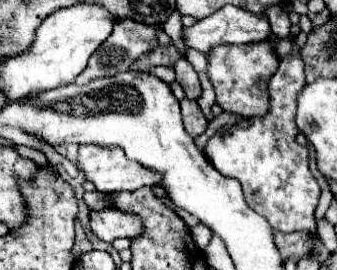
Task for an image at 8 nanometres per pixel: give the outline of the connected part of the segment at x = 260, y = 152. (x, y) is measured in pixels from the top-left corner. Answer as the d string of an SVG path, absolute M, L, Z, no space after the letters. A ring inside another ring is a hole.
M291 40L293 52L285 58L281 58L277 72L271 76L269 80L269 112L265 116L255 116L255 118L245 118L233 126L223 126L219 128L207 142L205 146L205 156L211 160L211 164L215 166L215 170L219 170L223 176L229 178L237 178L243 186L245 198L249 202L249 208L253 208L257 214L265 216L269 220L269 224L273 226L273 230L281 230L281 232L305 232L315 236L315 218L313 212L317 208L319 196L321 196L321 188L319 182L315 180L313 172L309 170L309 150L307 146L299 146L295 142L297 136L297 124L295 124L295 98L297 92L307 84L305 82L305 66L299 54L299 48L295 44L295 40Z

